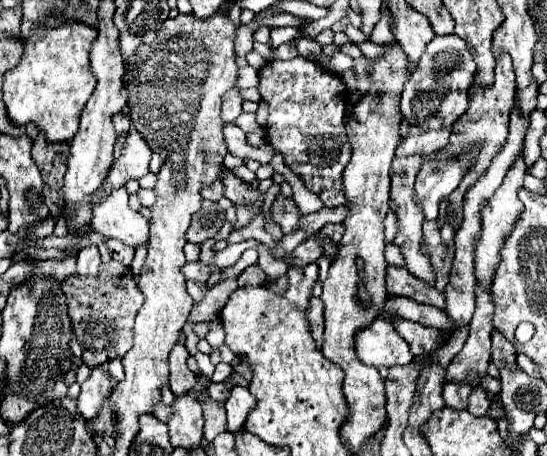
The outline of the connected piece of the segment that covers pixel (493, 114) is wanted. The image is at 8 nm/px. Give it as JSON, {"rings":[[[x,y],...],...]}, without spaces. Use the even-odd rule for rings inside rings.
{"rings":[[[501,54],[497,58],[493,84],[491,86],[473,84],[471,104],[469,104],[467,112],[459,118],[461,128],[459,128],[459,124],[455,126],[455,132],[451,134],[447,148],[441,150],[441,160],[449,160],[449,156],[457,156],[459,152],[463,152],[463,148],[467,148],[467,144],[475,144],[475,140],[487,140],[487,148],[483,148],[483,156],[479,156],[479,164],[461,180],[457,190],[451,196],[447,196],[447,200],[443,200],[441,210],[439,210],[441,216],[447,216],[447,204],[455,204],[455,212],[459,212],[459,208],[463,208],[463,188],[467,188],[467,184],[471,184],[471,180],[475,180],[475,176],[479,176],[479,172],[483,172],[483,168],[491,162],[491,156],[495,156],[495,152],[499,152],[499,144],[503,144],[503,140],[507,138],[509,110],[511,110],[513,98],[515,98],[515,74],[513,74],[513,66],[511,66],[511,56]]]}

